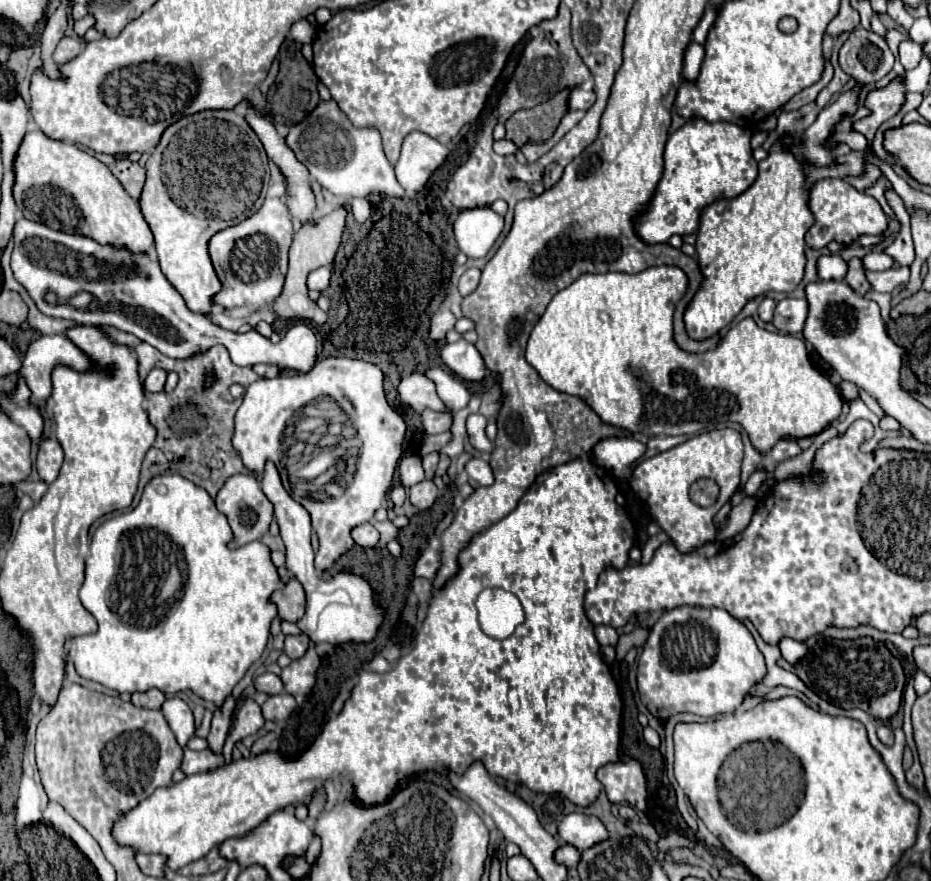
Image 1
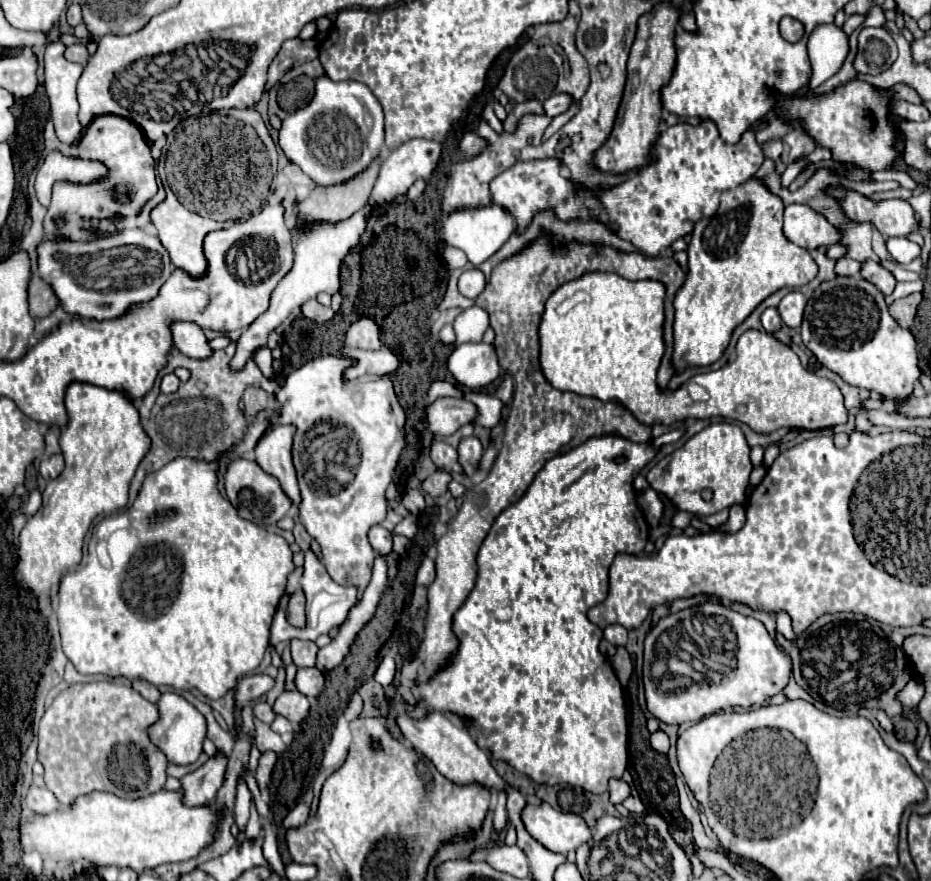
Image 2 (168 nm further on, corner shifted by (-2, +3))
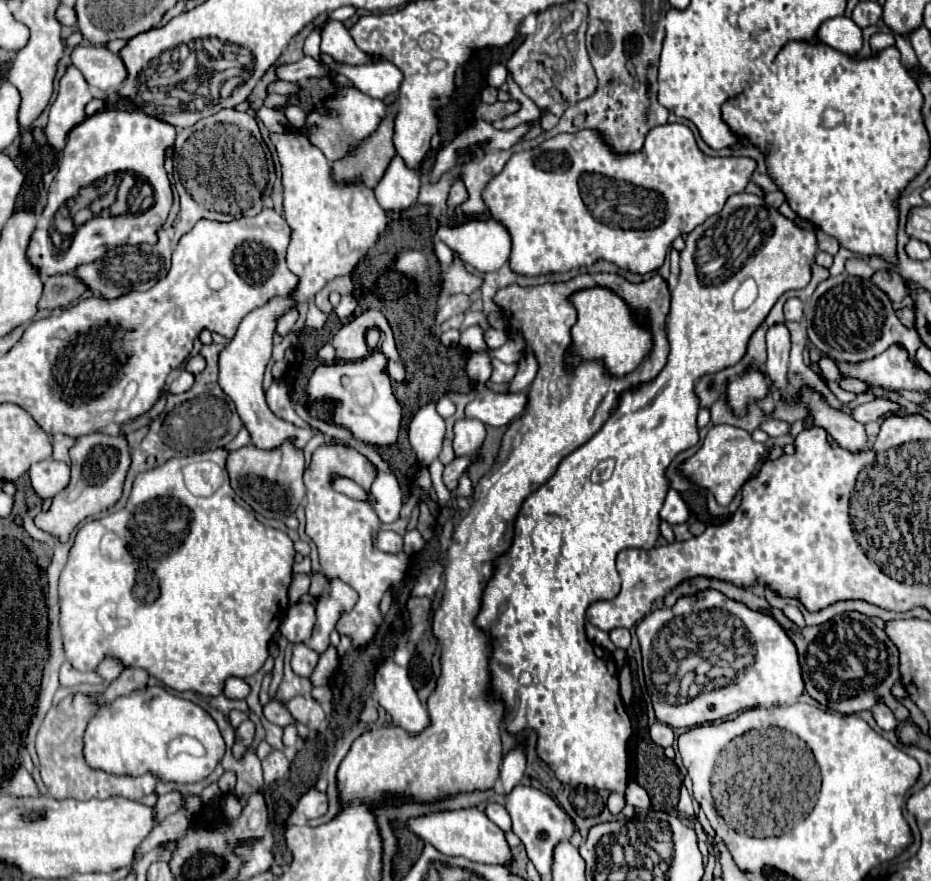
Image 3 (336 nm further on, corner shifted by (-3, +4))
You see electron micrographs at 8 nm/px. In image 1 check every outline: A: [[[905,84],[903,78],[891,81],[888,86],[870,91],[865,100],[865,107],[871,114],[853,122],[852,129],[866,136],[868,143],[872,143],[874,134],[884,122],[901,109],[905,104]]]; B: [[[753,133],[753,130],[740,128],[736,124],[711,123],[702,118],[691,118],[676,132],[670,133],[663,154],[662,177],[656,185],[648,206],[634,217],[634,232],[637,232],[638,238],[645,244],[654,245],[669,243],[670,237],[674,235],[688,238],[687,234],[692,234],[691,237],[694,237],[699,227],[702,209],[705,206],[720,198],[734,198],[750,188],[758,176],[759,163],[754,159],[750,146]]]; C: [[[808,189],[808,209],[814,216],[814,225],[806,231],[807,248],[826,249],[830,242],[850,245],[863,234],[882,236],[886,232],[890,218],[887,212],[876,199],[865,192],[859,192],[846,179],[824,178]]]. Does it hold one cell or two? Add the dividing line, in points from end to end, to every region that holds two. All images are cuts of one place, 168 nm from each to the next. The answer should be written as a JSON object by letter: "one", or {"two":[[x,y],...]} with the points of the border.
{"A":"one","B":"one","C":"one"}

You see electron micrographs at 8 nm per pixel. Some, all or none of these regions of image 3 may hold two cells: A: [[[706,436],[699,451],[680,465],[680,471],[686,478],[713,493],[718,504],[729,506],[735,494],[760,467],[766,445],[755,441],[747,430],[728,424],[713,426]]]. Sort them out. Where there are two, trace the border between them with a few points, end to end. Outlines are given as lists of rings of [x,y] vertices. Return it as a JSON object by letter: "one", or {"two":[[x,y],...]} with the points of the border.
{"A":"one"}

